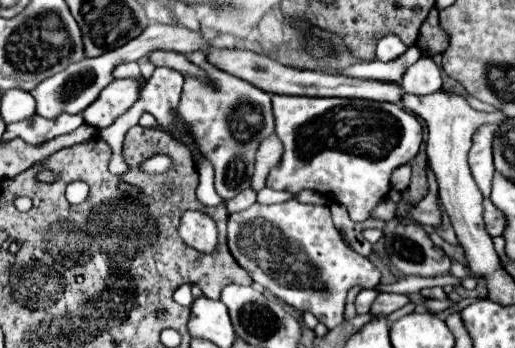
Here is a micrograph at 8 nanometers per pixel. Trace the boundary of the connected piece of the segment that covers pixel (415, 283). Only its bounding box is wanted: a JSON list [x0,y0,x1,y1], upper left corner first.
[378,275,462,294]

